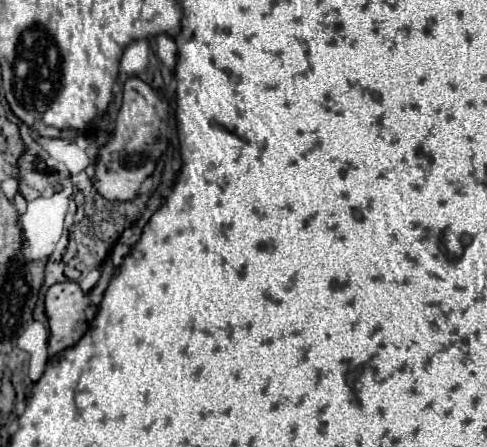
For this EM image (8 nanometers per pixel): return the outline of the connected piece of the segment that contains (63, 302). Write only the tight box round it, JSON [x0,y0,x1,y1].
[45,282,95,356]

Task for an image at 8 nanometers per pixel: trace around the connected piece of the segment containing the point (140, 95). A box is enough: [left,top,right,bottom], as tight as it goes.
[95,78,167,200]

